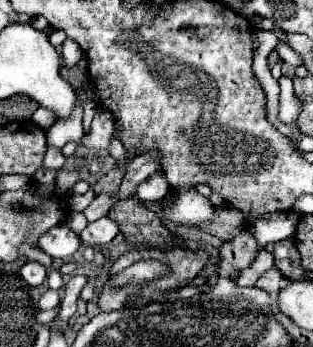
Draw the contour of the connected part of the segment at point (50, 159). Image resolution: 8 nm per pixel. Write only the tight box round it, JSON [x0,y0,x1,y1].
[43,148,65,170]

